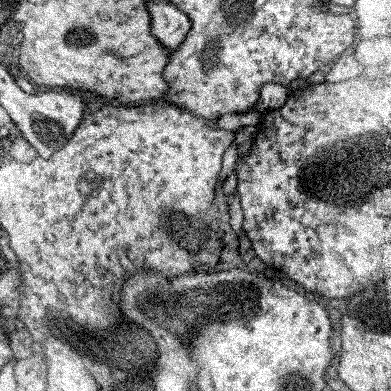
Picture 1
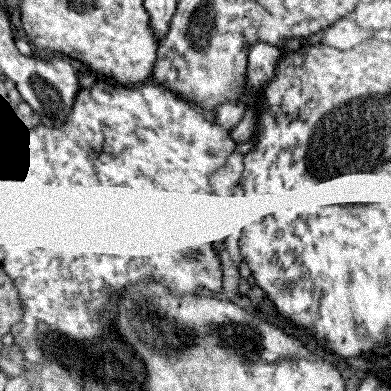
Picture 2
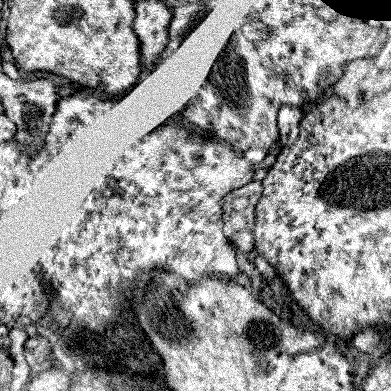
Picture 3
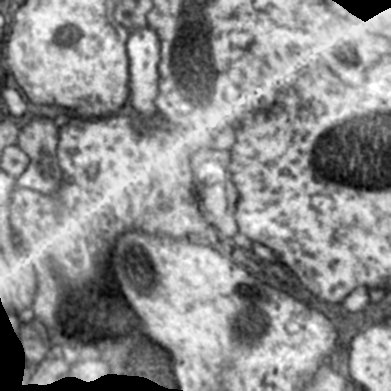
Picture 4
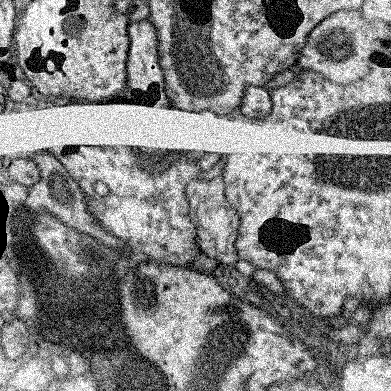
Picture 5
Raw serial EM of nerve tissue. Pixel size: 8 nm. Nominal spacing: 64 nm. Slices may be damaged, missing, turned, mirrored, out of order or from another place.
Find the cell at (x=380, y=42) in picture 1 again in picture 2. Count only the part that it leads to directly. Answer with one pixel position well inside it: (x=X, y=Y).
(x=380, y=15)

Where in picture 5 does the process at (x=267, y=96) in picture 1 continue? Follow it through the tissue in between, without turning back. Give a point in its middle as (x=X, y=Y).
(x=257, y=104)

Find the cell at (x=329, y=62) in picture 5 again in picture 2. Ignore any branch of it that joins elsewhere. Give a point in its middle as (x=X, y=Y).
(x=345, y=34)

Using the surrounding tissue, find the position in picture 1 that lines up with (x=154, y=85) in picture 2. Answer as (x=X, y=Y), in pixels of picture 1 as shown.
(x=156, y=104)

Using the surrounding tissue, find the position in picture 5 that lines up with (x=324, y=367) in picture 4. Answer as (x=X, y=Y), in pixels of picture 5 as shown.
(x=309, y=390)

